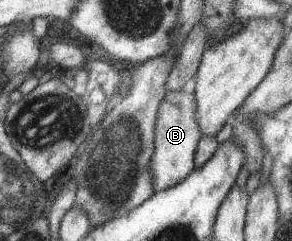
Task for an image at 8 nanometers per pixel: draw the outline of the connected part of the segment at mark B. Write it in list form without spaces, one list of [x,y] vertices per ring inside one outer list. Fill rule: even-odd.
[[[167,91],[159,106],[155,122],[154,152],[148,166],[153,192],[161,192],[182,182],[195,169],[195,148],[202,138],[195,121],[195,102],[192,94]]]

